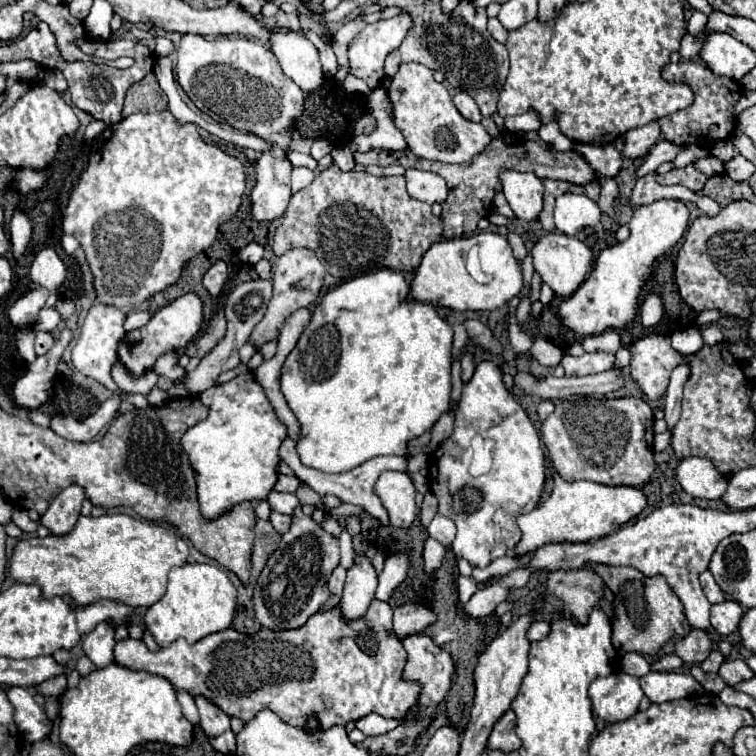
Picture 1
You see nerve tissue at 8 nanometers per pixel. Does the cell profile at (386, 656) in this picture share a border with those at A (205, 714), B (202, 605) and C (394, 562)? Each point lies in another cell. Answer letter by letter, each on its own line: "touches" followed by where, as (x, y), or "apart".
A: touches (213, 704)
B: touches (197, 640)
C: touches (380, 599)

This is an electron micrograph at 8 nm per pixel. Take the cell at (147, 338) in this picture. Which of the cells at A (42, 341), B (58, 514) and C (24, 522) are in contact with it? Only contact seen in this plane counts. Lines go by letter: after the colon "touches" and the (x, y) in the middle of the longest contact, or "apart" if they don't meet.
A: apart
B: apart
C: apart

